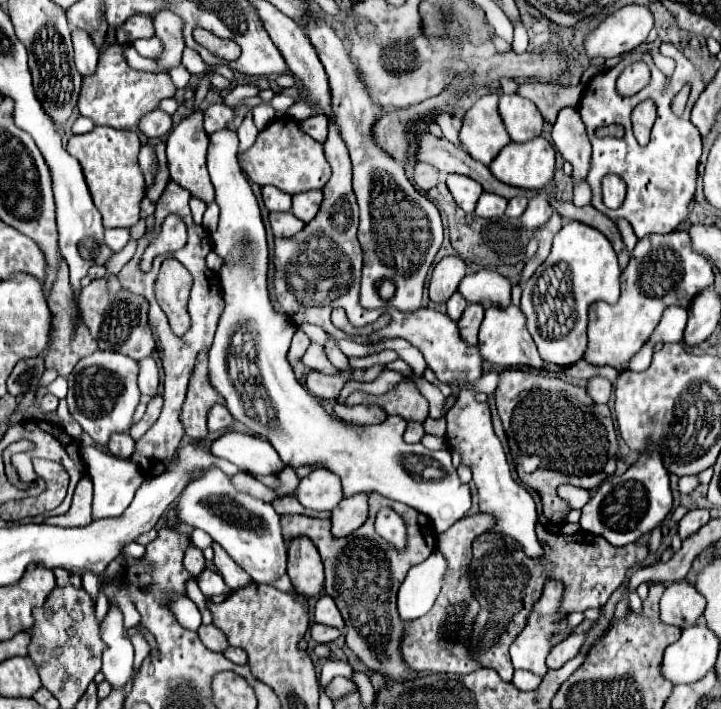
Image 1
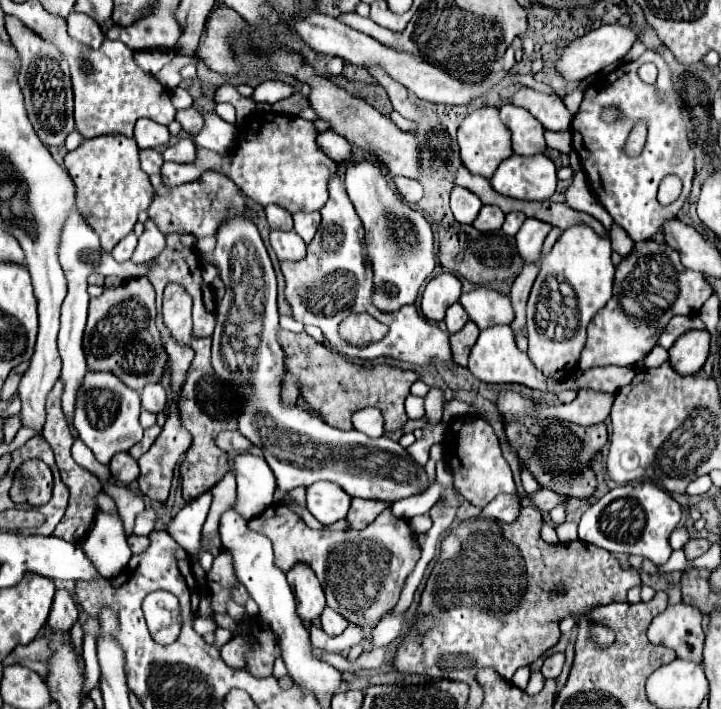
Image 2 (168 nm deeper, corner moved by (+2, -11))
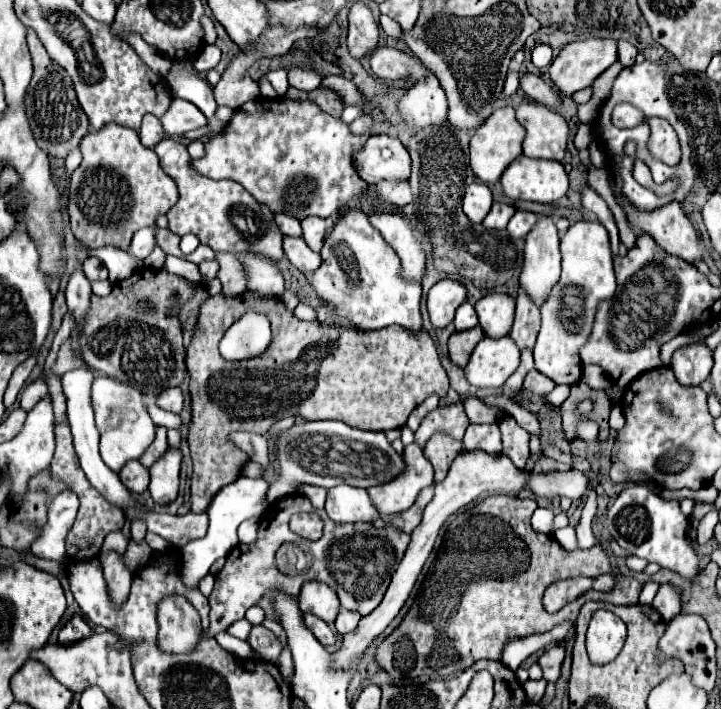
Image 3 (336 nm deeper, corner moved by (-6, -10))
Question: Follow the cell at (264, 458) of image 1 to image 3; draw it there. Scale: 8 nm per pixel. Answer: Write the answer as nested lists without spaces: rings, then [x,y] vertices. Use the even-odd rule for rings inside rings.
[[[240,476],[236,482],[224,486],[214,500],[208,506],[208,516],[210,516],[210,528],[208,534],[200,540],[188,542],[180,554],[182,554],[182,578],[186,586],[198,586],[200,578],[204,578],[210,570],[210,566],[218,560],[228,556],[228,552],[238,544],[236,528],[248,520],[248,518],[260,518],[266,510],[266,492],[268,492],[268,480],[266,478],[248,478]]]

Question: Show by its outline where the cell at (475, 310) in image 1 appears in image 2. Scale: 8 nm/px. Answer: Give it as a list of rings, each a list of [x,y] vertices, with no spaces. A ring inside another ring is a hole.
[[[468,321],[458,333],[450,335],[450,349],[452,349],[452,359],[456,365],[462,365],[466,367],[468,363],[468,355],[470,355],[470,349],[472,345],[476,343],[480,335],[480,329],[476,327],[476,323]]]

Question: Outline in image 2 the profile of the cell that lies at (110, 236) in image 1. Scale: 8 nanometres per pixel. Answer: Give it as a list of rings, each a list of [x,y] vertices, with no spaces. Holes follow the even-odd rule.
[[[130,233],[130,235],[126,235],[126,237],[114,247],[112,257],[114,257],[116,261],[120,261],[120,263],[122,263],[122,261],[128,261],[128,259],[132,257],[134,249],[136,249],[136,235]]]

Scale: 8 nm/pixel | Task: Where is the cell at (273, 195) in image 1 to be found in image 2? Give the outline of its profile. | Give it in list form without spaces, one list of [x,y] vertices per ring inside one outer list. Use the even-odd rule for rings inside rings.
[[[268,205],[264,207],[266,219],[270,229],[278,229],[278,231],[292,231],[292,215],[288,211],[284,211],[278,205]]]

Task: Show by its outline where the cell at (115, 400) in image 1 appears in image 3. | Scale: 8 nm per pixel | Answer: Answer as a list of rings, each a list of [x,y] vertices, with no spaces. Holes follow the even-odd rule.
[[[104,374],[94,378],[92,384],[92,406],[96,414],[96,428],[100,432],[100,454],[110,470],[120,472],[128,460],[136,460],[154,440],[154,422],[144,404],[144,394],[134,386],[128,386],[120,380],[108,378]]]

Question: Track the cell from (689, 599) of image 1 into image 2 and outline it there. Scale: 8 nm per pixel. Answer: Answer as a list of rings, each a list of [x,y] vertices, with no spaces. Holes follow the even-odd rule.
[[[678,603],[666,607],[664,613],[656,615],[648,627],[648,639],[654,645],[664,645],[676,651],[680,659],[702,663],[704,649],[704,615],[700,609]]]

